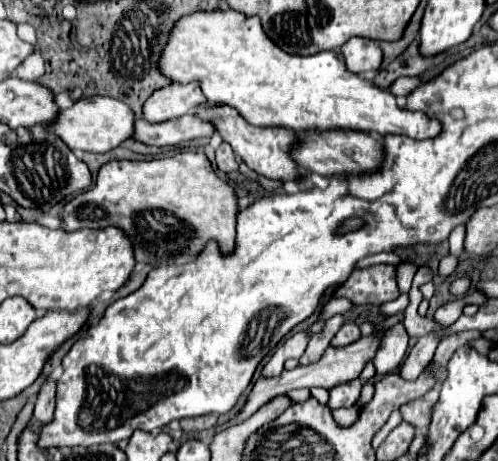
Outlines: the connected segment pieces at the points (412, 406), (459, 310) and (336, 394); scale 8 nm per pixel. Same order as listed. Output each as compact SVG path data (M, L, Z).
M439 387L431 389L429 393L425 393L425 397L415 399L409 405L405 403L405 407L401 407L403 421L411 423L417 429L427 429L427 425L431 423L431 413L433 413L431 409L437 403L437 399L439 399Z
M467 294L463 298L443 304L435 312L434 319L441 327L447 328L457 321L463 313L463 308L467 304L477 305L477 303L471 303L471 294Z
M353 379L353 381L349 381L349 383L343 383L343 385L337 385L337 387L329 389L327 407L329 407L329 409L353 407L353 405L357 403L357 399L359 399L361 387L363 387L363 381L361 381L361 379Z

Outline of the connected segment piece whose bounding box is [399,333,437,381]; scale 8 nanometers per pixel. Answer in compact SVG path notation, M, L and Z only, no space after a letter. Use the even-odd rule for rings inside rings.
M437 333L421 337L411 349L411 353L405 357L403 365L399 367L399 377L407 381L417 379L423 373L423 369L429 365L429 361L433 359L435 349L437 349Z

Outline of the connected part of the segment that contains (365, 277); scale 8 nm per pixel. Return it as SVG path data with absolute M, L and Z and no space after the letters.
M371 265L353 271L349 279L333 293L333 297L345 297L357 305L381 305L399 297L397 267L395 265Z

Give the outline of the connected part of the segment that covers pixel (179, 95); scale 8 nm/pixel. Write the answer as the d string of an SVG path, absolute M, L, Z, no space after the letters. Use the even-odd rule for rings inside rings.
M197 81L193 83L171 83L159 91L155 91L145 107L143 107L143 117L149 123L163 123L181 115L191 113L195 107L203 105L207 99L201 93L201 87Z

